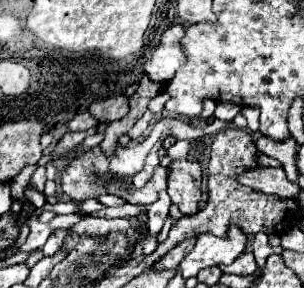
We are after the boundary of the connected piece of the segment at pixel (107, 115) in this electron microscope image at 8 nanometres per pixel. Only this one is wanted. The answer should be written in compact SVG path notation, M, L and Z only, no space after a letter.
M112 96L112 98L102 98L92 102L92 106L88 108L90 114L98 120L98 122L114 122L120 120L128 114L128 98L126 96Z

